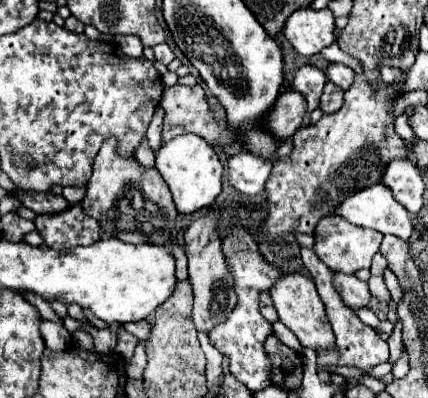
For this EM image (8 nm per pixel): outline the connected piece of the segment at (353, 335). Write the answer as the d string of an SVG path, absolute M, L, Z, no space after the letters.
M302 248L300 250L300 258L304 262L304 266L310 270L312 278L314 278L314 284L316 284L316 290L324 302L324 306L328 308L330 312L330 322L334 326L334 334L336 334L336 348L332 350L316 350L316 360L318 360L318 368L334 368L334 366L354 366L354 368L360 368L360 370L370 370L374 368L376 364L380 362L386 362L388 360L388 344L380 338L380 334L366 326L348 306L342 304L342 298L338 296L332 280L334 280L334 272L314 254L314 250L310 248Z

